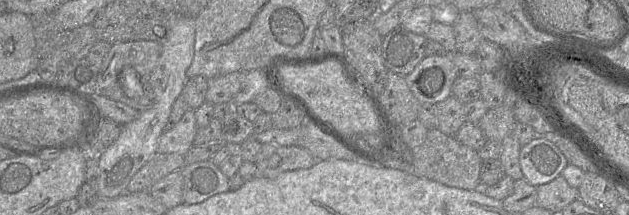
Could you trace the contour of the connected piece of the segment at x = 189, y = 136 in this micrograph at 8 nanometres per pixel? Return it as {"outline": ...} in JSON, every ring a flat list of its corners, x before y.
{"outline":[[189,109,175,126,161,134,157,152,177,153,184,156,194,145,197,129,195,111]]}

